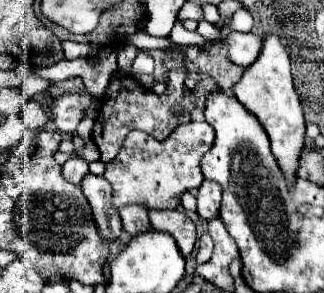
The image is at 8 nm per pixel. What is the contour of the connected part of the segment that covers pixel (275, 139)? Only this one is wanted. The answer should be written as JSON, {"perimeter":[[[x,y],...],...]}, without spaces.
{"perimeter":[[[266,36],[258,60],[244,70],[242,80],[234,86],[234,96],[238,98],[238,102],[244,108],[248,108],[260,120],[260,124],[264,126],[264,130],[270,138],[272,154],[278,162],[282,174],[286,176],[286,182],[290,182],[290,186],[294,186],[298,162],[300,162],[300,154],[302,154],[302,146],[304,146],[306,124],[304,124],[304,114],[302,114],[298,94],[294,92],[288,52],[276,36]]]}

